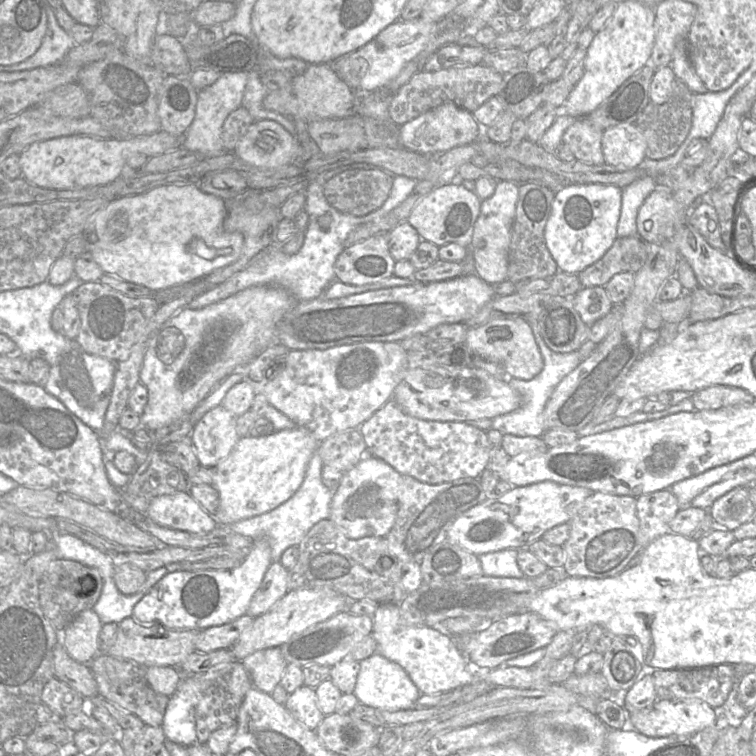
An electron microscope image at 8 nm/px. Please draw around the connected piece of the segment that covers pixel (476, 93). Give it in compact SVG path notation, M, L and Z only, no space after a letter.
M484 65L450 67L437 71L420 70L393 93L389 116L395 124L401 125L445 102L453 102L473 112L499 93L502 82L503 74Z

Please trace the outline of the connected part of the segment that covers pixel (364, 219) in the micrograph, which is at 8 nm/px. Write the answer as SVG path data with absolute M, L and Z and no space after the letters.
M393 176L392 187L387 199L375 211L364 216L342 213L332 207L324 197L323 185L315 179L309 179L305 189L304 210L309 220L305 232L304 243L300 250L292 255L285 254L279 246L273 245L265 253L237 272L223 283L211 287L192 299L186 307L201 309L210 304L224 300L244 289L257 285L280 286L290 292L298 300L310 300L323 295L327 286L335 280L334 264L340 253L347 247L346 239L357 226L385 216L389 211L404 201L415 188L417 181L405 176Z

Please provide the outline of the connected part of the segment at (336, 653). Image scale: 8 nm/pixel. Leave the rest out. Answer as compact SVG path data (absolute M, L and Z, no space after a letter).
M344 610L293 636L288 642L280 646L280 650L287 664L292 663L302 668L308 665L326 665L332 667L343 659L346 659L358 643L372 634L372 629L372 616L354 616L347 610Z

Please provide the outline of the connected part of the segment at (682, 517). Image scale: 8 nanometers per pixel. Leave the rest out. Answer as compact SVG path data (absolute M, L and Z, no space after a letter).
M689 506L680 510L672 519L669 533L699 540L714 529L714 520L706 509Z

